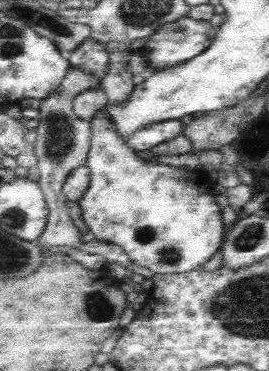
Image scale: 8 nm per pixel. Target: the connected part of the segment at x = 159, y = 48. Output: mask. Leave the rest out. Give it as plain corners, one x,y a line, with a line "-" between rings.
191,18
182,19
162,25
152,38
148,38
145,49
141,52
144,59
151,65
153,70
164,66
174,65
176,62
187,60
207,49
216,38
217,28
208,21
196,21

